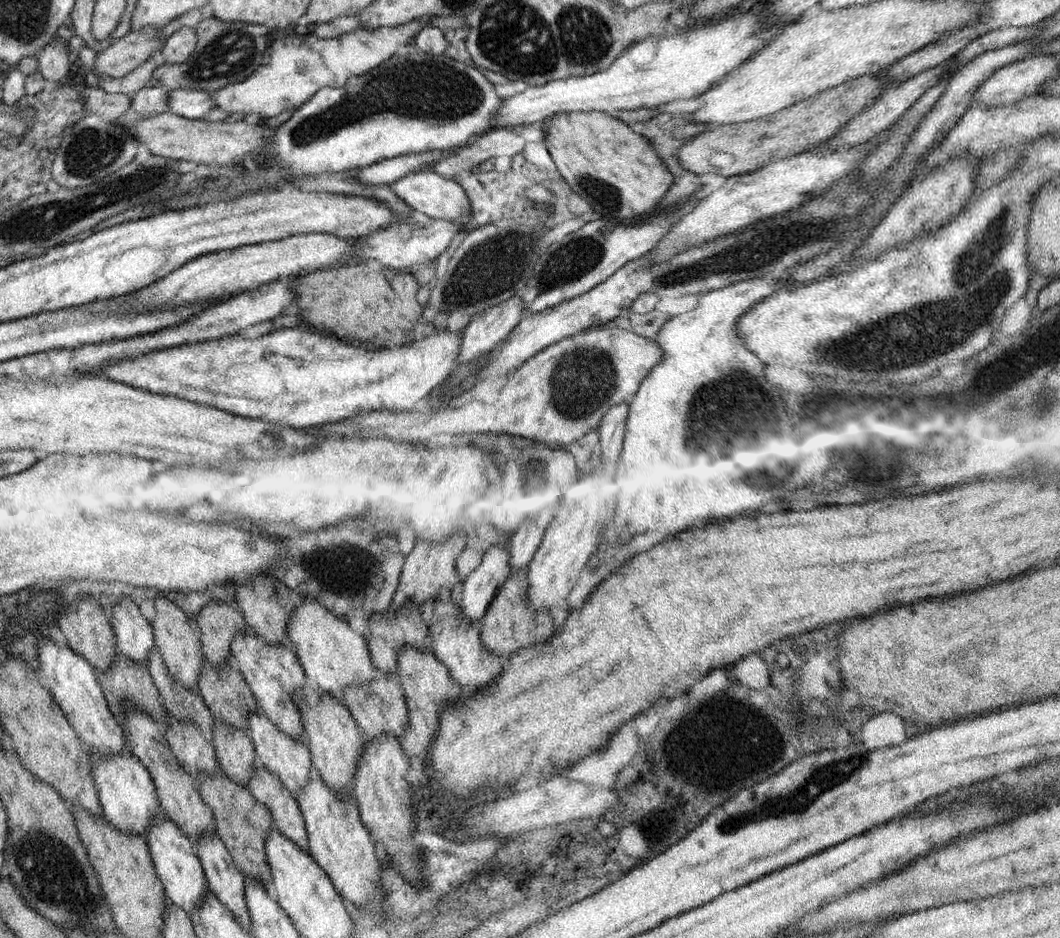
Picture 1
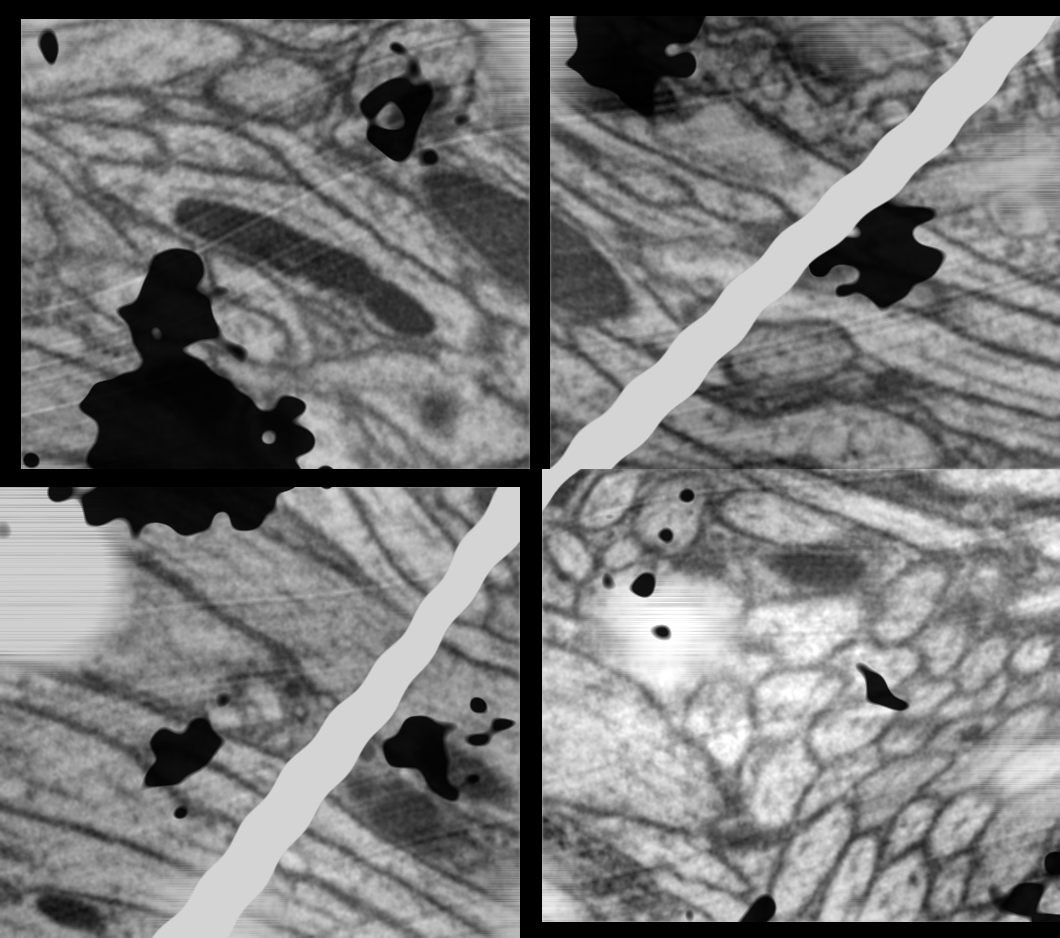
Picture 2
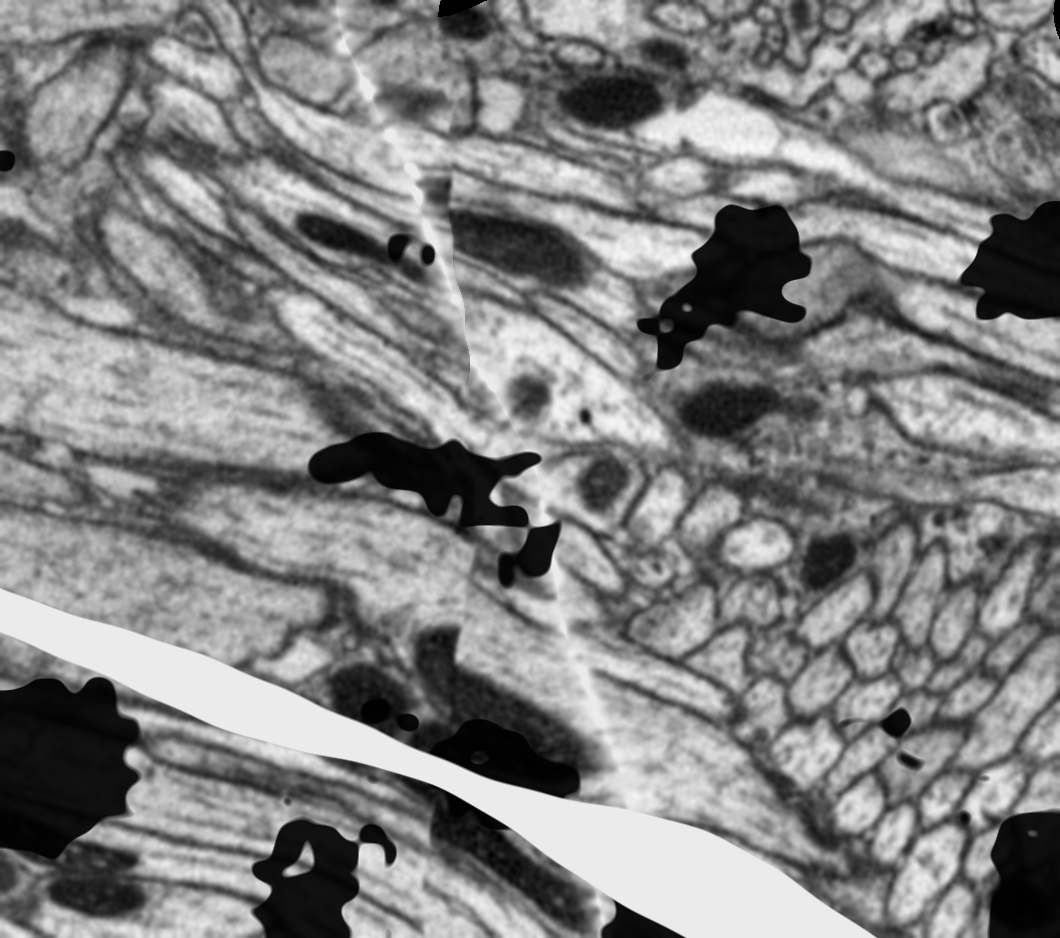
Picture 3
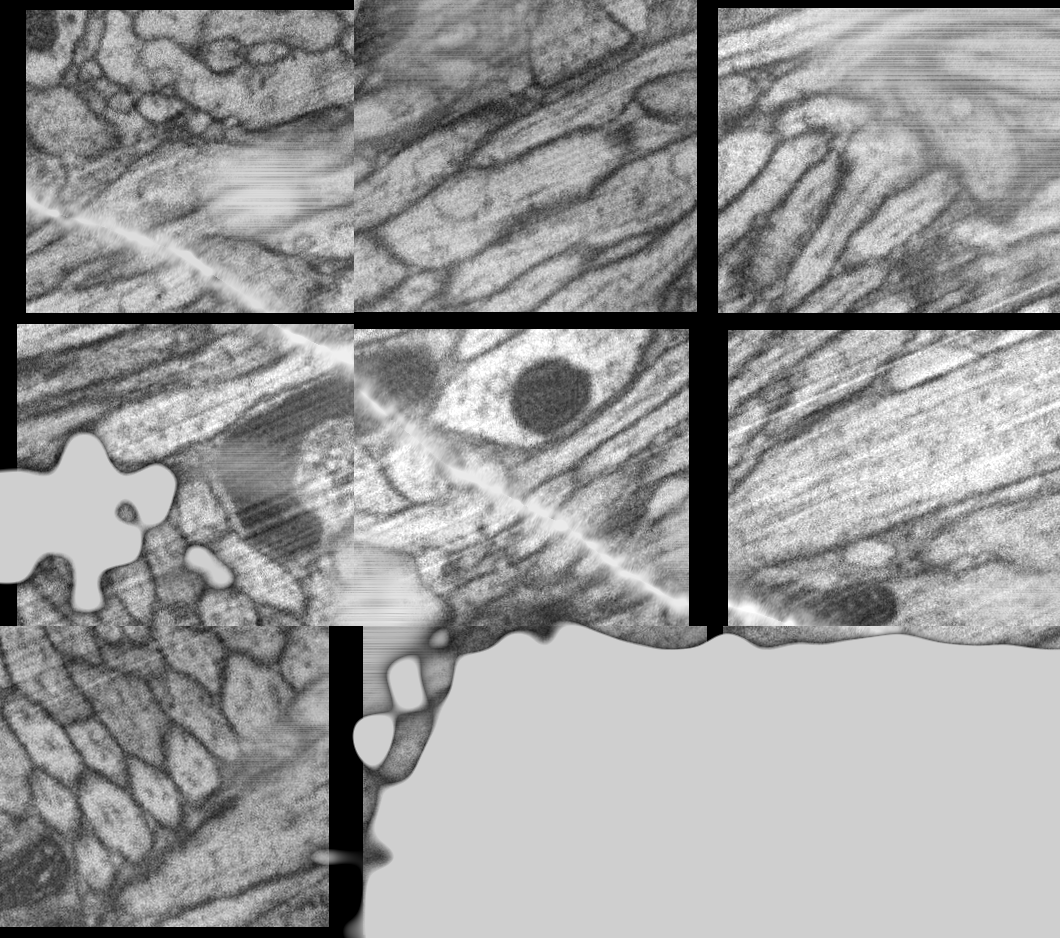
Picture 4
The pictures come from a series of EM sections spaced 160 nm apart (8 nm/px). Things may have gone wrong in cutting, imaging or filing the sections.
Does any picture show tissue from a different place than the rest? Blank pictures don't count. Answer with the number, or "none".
none

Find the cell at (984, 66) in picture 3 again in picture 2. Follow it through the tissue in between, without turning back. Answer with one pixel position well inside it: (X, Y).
(949, 186)

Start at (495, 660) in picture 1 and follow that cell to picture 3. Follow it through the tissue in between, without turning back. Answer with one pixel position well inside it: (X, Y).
(673, 630)

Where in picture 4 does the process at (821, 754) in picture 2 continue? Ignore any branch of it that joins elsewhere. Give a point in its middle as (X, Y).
(200, 655)

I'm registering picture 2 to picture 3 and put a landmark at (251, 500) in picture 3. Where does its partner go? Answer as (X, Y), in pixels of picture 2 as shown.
(215, 538)

